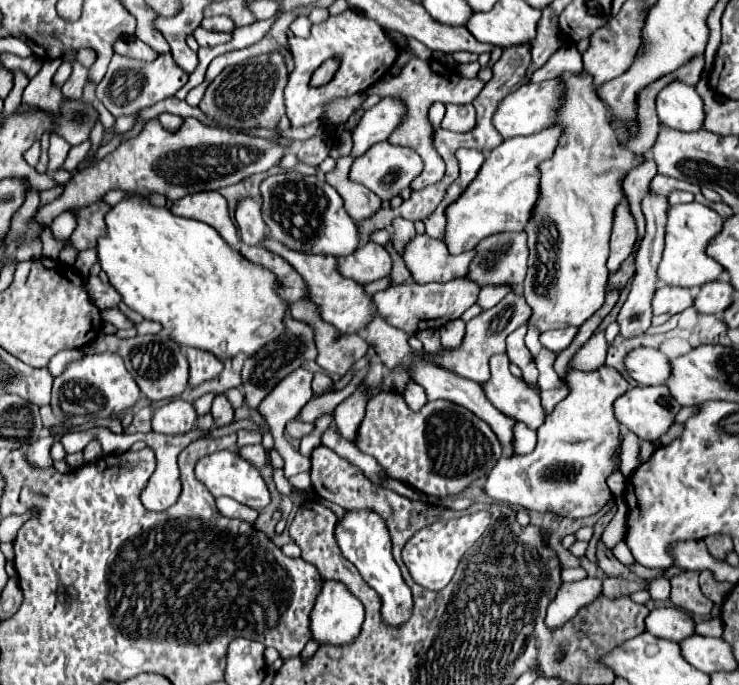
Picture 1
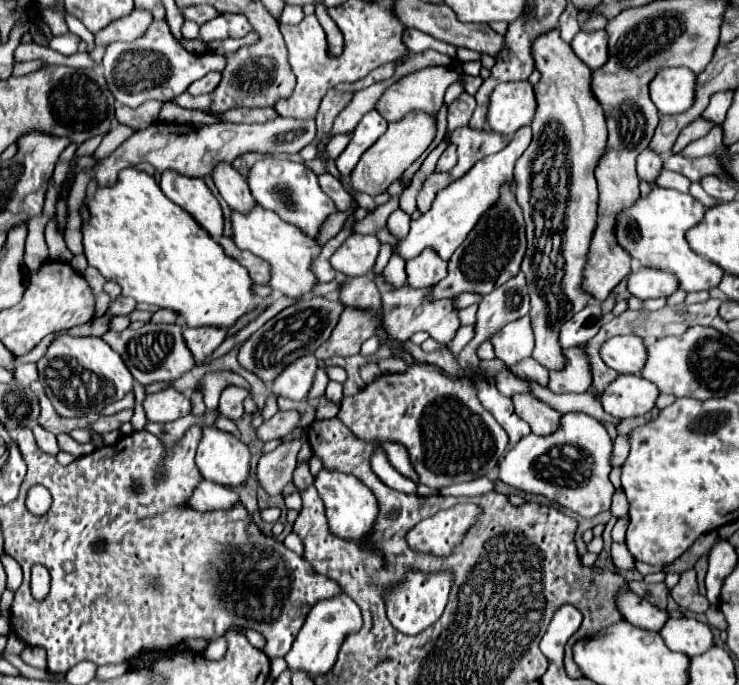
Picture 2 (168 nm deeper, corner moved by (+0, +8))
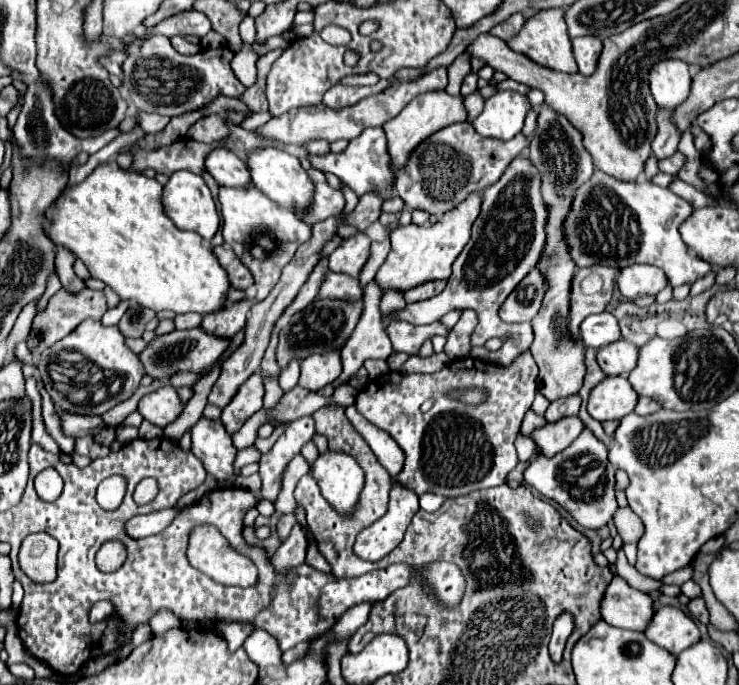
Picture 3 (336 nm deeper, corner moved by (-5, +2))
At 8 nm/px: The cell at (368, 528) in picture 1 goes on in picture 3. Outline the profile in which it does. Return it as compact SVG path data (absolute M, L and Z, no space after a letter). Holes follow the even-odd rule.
M328 450L314 462L312 476L330 506L338 514L350 518L360 502L360 492L364 488L364 472L354 462L354 458Z

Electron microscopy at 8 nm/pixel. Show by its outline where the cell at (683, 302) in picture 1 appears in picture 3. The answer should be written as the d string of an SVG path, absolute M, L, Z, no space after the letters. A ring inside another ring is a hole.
M628 266L622 268L616 284L624 298L636 300L640 296L656 296L668 286L668 278L654 266Z

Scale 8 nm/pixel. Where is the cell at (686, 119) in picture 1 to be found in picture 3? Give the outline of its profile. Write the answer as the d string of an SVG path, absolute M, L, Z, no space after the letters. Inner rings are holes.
M662 60L650 72L650 90L656 104L674 110L690 96L690 68L682 60Z

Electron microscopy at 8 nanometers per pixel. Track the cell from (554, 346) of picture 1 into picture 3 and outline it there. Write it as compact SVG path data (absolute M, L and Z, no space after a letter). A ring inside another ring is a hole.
M610 312L588 316L580 324L580 336L586 348L602 348L620 338L620 328L616 318Z

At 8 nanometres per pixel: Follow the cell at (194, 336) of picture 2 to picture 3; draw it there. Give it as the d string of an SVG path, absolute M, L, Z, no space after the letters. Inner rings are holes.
M242 300L236 304L230 304L230 310L222 310L222 314L208 314L200 328L208 334L214 334L218 338L226 338L230 340L232 336L236 336L244 324L246 324L246 316L250 312L252 302L250 300Z

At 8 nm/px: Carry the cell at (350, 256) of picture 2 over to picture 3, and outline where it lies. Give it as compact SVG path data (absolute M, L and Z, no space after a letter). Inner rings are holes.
M362 232L346 238L328 258L330 270L358 278L362 266L366 264L368 256L370 256L370 244L372 244L372 240Z

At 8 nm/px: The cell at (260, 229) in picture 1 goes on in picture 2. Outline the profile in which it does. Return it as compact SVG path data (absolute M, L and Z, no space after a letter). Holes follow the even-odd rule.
M217 164L217 168L213 168L213 182L229 208L237 212L249 212L249 208L253 208L255 200L247 180L233 168L233 164Z

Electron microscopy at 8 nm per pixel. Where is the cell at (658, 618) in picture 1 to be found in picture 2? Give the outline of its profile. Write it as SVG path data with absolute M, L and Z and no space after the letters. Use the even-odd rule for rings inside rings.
M621 590L615 596L617 600L617 610L621 612L623 620L629 624L643 628L643 630L661 630L661 626L667 620L667 614L657 610L651 602L639 598L633 590Z

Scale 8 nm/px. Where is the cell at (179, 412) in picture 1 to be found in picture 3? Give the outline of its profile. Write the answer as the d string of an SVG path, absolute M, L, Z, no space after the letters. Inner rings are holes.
M166 384L162 388L158 388L156 392L144 396L138 404L138 412L152 422L154 426L166 428L168 424L172 424L184 410L184 402L180 400L176 388L172 384Z

